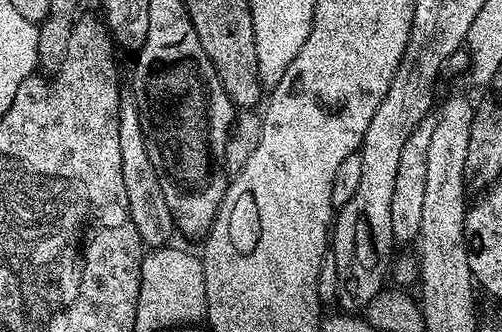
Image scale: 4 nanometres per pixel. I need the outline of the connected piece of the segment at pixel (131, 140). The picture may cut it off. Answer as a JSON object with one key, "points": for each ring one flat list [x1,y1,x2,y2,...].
{"points":[[124,91,118,105,119,146,121,169,123,170,124,193,127,194,129,216,136,225,136,233,140,233,143,244,147,248,161,248,171,242,176,235,171,210,161,192,159,178,148,158,147,145,144,143,143,130,140,128,139,110,136,109,134,96]]}

